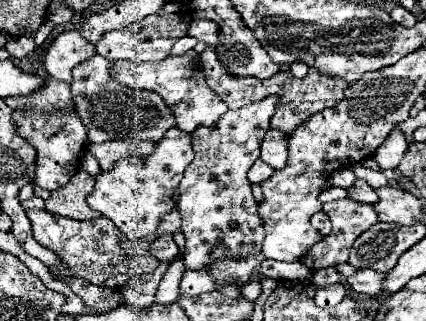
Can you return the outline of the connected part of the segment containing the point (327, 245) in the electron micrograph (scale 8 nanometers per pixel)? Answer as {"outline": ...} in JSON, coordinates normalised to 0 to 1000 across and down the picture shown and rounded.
{"outline":[[[817,614],[812,620],[798,620],[798,626],[761,632],[761,664],[779,688],[779,726],[761,751],[751,751],[751,763],[737,763],[723,782],[723,801],[714,801],[714,819],[732,844],[742,844],[751,832],[779,832],[779,826],[789,826],[798,813],[817,813],[817,794],[822,794],[822,776],[826,776],[836,738],[845,726],[854,726],[859,713],[869,713],[873,701],[887,695],[887,670],[883,670],[883,657],[878,657],[873,639],[850,639],[850,632],[822,626]]]}

